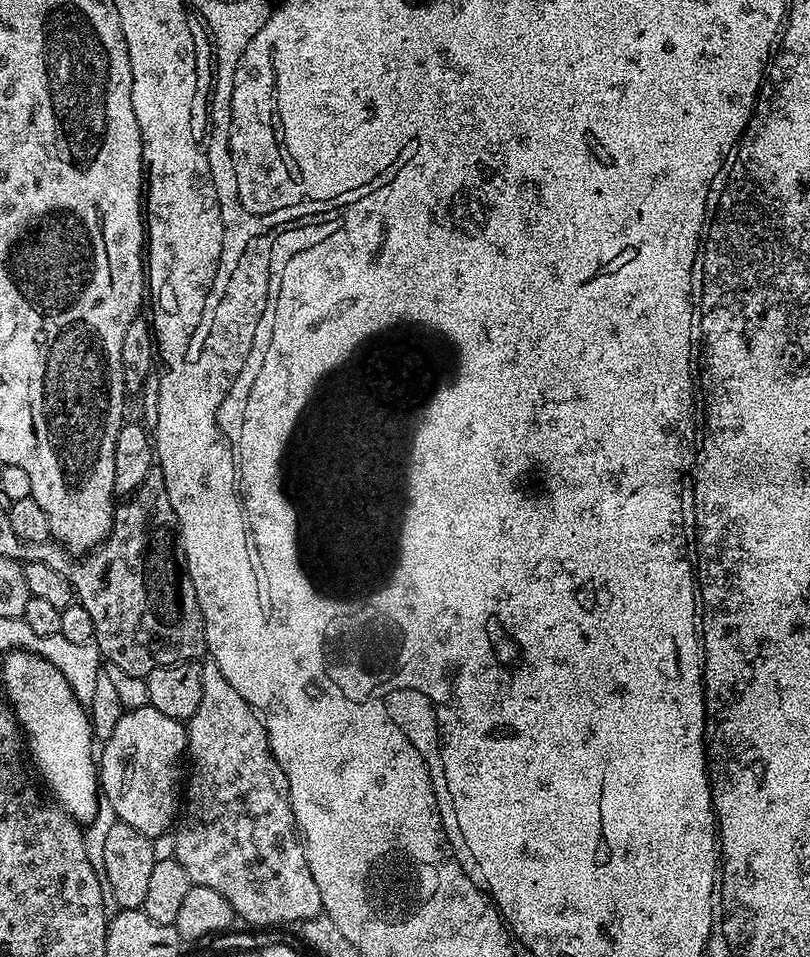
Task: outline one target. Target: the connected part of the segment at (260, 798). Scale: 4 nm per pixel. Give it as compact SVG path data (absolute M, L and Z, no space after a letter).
M205 663L200 669L200 677L202 678L202 702L198 702L198 710L194 710L194 714L186 722L188 733L186 756L190 761L190 768L192 764L192 773L189 776L187 773L186 776L186 795L182 800L182 815L174 828L174 833L176 832L174 859L180 863L182 870L186 870L186 874L192 879L193 884L210 886L210 890L218 890L218 894L222 894L222 898L226 898L226 902L230 902L230 906L236 911L236 915L241 921L244 919L246 923L257 924L260 928L268 928L271 924L299 925L302 920L309 920L321 915L324 907L322 906L322 894L318 890L318 885L314 883L314 874L310 874L310 862L306 858L300 829L296 826L294 810L290 802L288 779L282 766L278 766L278 762L270 750L268 729L265 728L260 713L248 705L246 698L242 698L242 694L238 694L238 690L234 690L234 686L230 686L230 682L226 682L222 670L218 670L216 664Z

